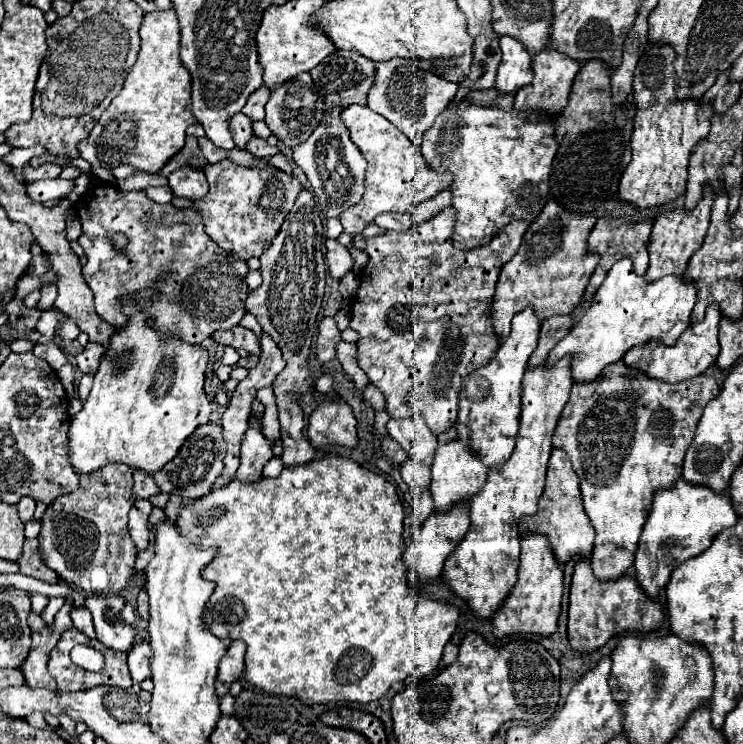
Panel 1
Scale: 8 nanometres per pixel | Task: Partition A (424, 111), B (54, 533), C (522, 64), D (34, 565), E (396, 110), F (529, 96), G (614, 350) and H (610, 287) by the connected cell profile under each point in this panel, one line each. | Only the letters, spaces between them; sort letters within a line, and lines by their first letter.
A E
B
C
D
F
G H

